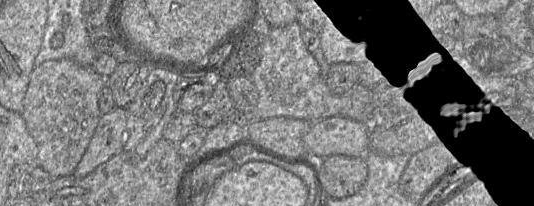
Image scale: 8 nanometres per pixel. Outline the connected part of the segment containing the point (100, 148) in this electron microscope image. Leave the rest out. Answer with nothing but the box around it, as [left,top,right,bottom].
[73,107,126,178]

